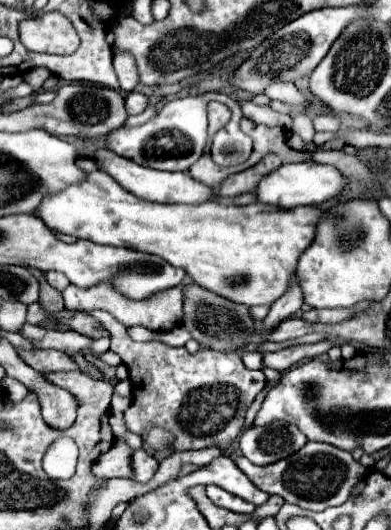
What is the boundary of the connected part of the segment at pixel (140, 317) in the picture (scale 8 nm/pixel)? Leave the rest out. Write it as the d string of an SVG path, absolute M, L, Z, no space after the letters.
M97 283L89 289L81 289L77 285L69 285L65 291L63 291L63 299L65 299L65 307L71 309L71 311L93 311L93 309L105 309L109 311L117 321L121 321L125 327L133 327L133 325L143 325L147 329L153 329L153 331L169 331L177 325L181 325L181 319L183 319L183 293L181 293L181 287L173 287L169 291L159 291L157 295L151 295L147 299L141 299L141 301L135 301L135 299L129 299L121 293L117 293L117 289L111 285L111 283Z

